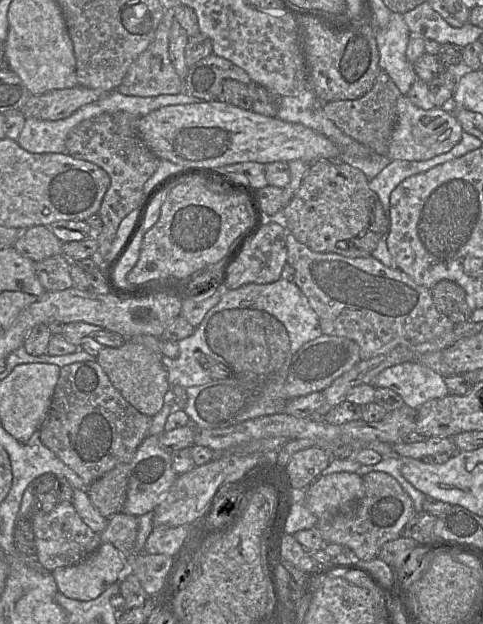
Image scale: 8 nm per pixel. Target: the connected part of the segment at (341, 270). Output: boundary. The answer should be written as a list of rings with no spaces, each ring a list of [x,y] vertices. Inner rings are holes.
[[[286,229],[287,263],[295,269],[294,282],[316,313],[324,335],[356,342],[361,360],[384,354],[399,344],[419,344],[448,333],[454,323],[435,307],[430,289],[417,284],[396,267],[388,268],[371,255],[348,258],[336,253],[314,252]]]

